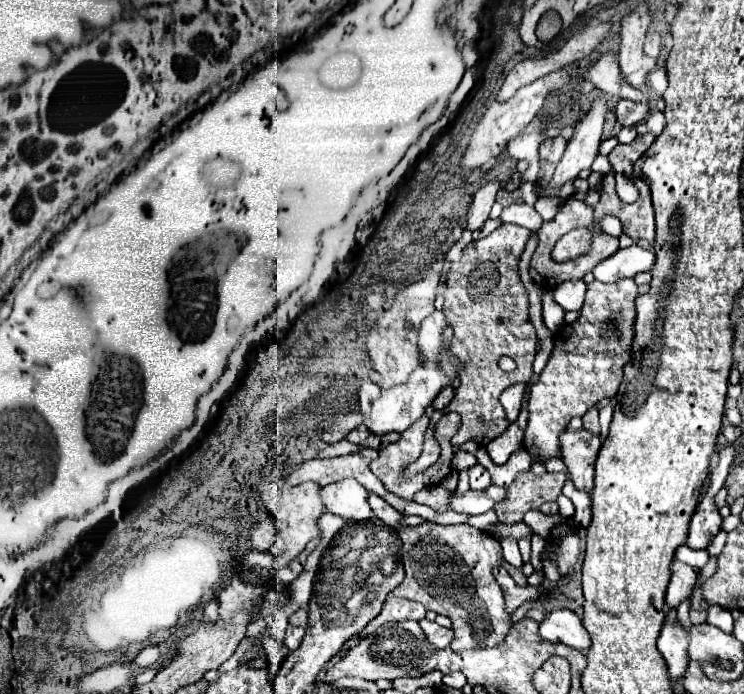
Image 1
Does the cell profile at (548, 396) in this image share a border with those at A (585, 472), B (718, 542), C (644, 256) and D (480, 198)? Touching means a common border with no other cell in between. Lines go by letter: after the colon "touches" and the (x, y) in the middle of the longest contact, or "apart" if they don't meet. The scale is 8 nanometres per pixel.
A: touches (559, 442)
B: apart
C: touches (613, 282)
D: apart

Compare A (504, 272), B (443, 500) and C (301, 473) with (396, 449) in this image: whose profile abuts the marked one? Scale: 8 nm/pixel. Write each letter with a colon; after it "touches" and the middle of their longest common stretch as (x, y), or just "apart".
A: touches (422, 446)
B: touches (418, 491)
C: touches (372, 471)

